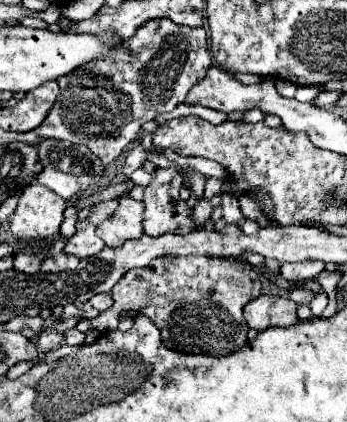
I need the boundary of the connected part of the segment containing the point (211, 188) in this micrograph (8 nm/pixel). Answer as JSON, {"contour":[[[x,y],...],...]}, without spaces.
{"contour":[[[214,177],[206,178],[204,196],[208,199],[211,199],[217,194],[223,193],[223,181]]]}

